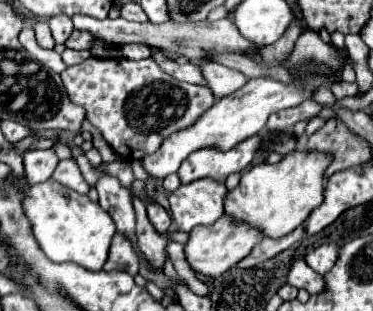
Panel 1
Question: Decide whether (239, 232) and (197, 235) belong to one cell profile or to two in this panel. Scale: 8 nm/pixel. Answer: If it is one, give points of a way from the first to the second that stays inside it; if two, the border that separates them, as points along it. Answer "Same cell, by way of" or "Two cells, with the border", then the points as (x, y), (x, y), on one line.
Same cell, by way of (226, 232)

